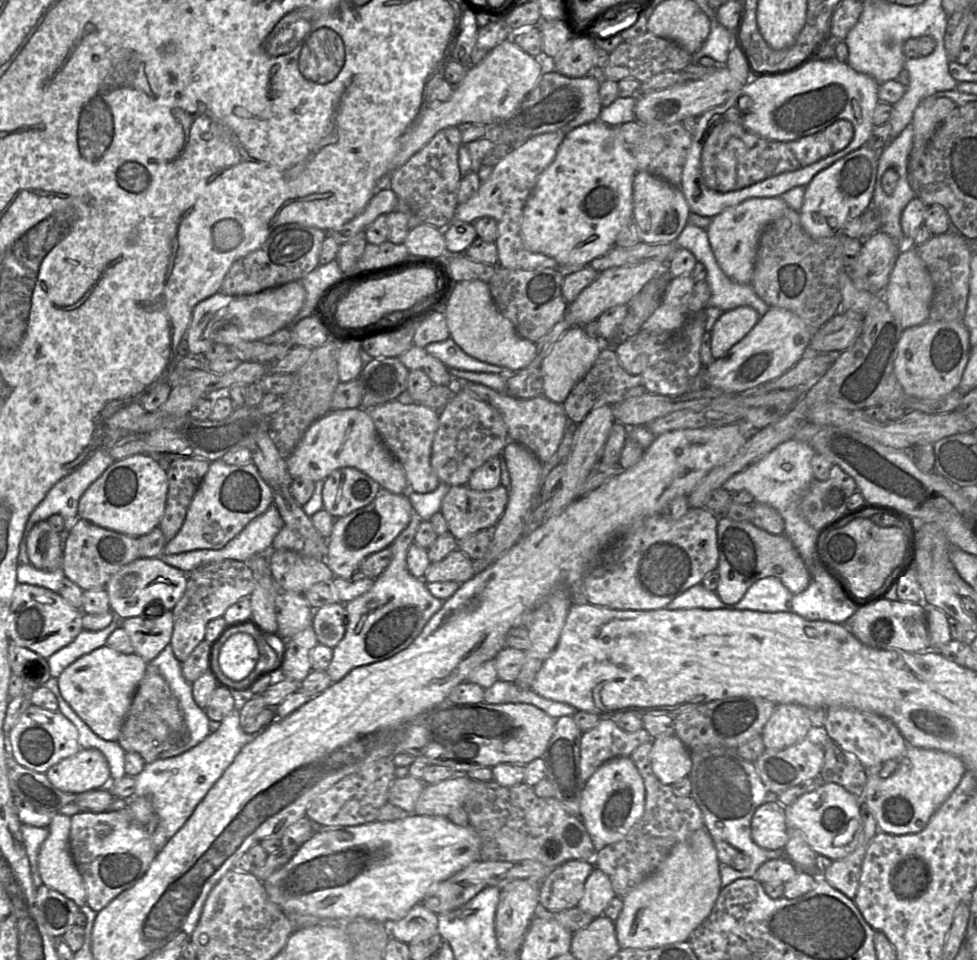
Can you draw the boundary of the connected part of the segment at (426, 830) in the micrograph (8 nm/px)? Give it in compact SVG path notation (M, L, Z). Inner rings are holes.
M406 814L403 818L389 822L371 822L356 826L343 826L334 828L321 828L315 831L282 867L273 872L265 881L264 887L269 898L276 903L285 913L309 914L321 918L333 918L349 921L355 917L364 917L378 922L397 921L402 919L407 912L420 904L430 887L435 883L444 881L462 870L469 864L480 859L481 839L469 826L459 826L443 816L422 816Z

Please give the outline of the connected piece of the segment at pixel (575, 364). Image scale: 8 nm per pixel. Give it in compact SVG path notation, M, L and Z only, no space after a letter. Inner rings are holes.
M573 326L567 330L549 349L540 365L543 380L543 396L550 401L561 404L566 400L573 387L585 377L602 348L599 338L587 335L584 326Z

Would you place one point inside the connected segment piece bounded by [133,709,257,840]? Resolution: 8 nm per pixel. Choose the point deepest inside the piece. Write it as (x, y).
(176, 785)

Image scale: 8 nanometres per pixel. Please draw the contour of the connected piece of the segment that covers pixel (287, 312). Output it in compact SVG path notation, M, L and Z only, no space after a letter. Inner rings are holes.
M298 280L251 295L226 295L219 291L199 302L193 309L187 330L189 352L204 355L216 343L232 346L241 341L259 341L288 327L305 300L306 291Z

